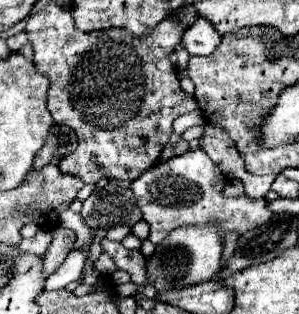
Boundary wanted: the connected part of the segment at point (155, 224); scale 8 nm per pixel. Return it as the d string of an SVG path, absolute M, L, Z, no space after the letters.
M200 148L188 150L182 156L170 158L146 170L138 180L132 182L132 192L142 210L142 218L150 224L148 236L150 242L160 244L166 238L166 232L178 226L202 226L208 222L216 222L222 234L224 232L244 234L270 220L272 212L266 210L266 198L260 200L250 200L246 196L222 198L220 192L224 184L226 184L224 174Z

